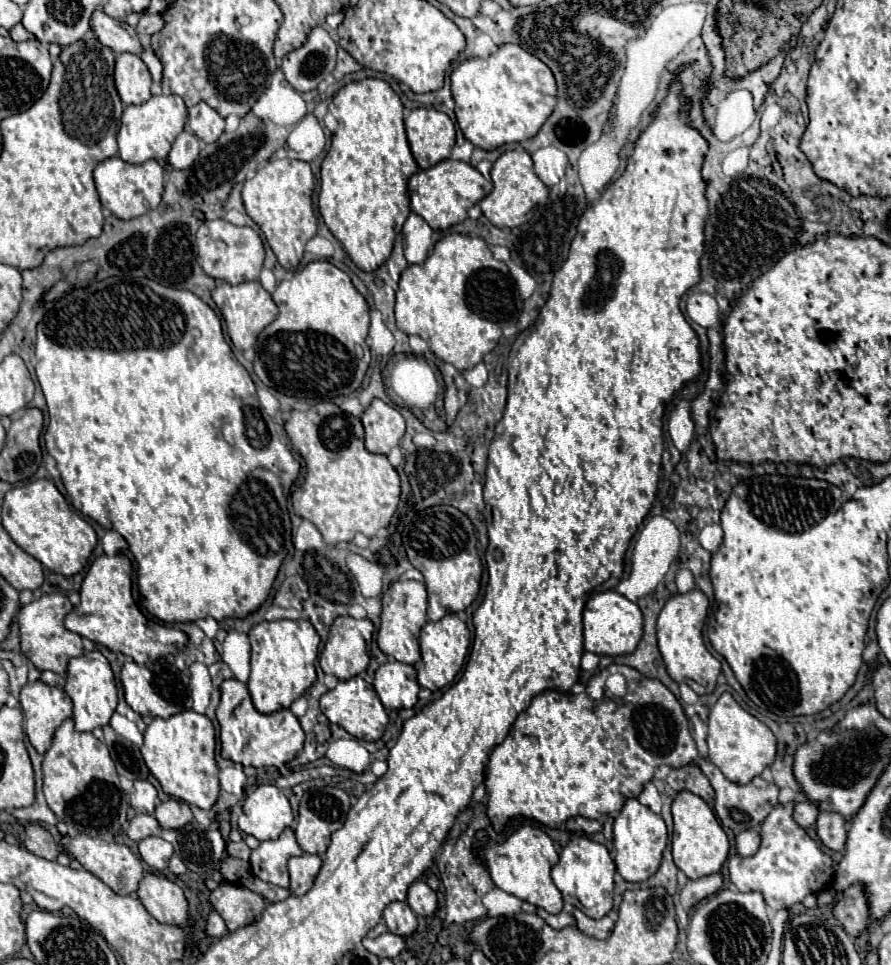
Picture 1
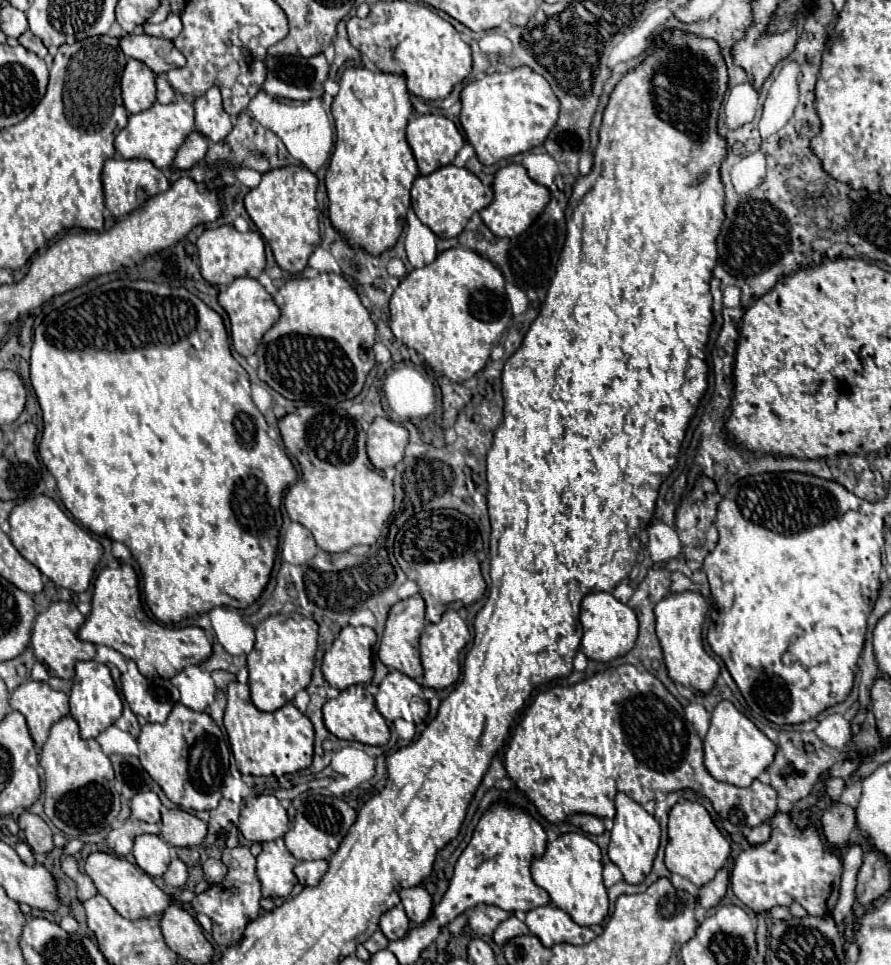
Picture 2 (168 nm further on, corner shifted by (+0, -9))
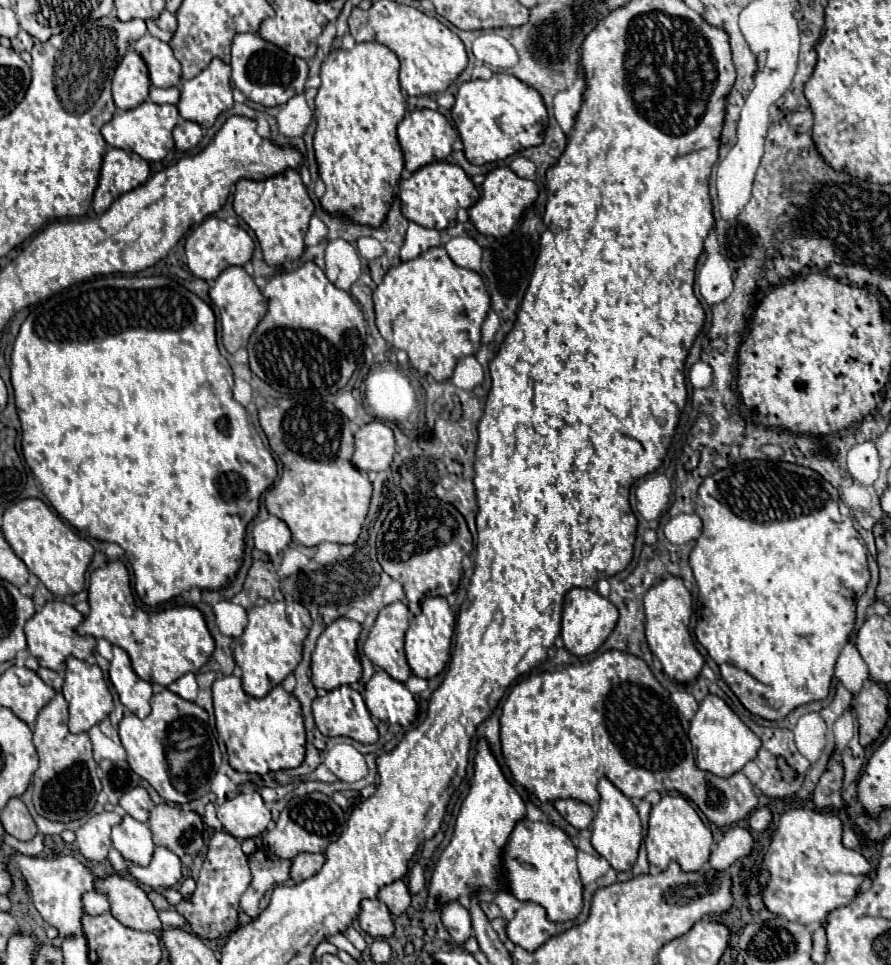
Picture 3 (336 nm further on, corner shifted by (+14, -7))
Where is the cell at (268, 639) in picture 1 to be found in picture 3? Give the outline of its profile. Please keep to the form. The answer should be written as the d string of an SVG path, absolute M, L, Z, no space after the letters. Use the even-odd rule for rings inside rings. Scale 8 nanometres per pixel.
M267 601L249 609L249 623L243 635L233 641L233 657L243 671L241 681L245 693L251 697L265 697L273 687L281 685L283 679L293 673L301 661L303 639L307 637L310 627L309 611L295 601L289 601L289 605L285 601Z

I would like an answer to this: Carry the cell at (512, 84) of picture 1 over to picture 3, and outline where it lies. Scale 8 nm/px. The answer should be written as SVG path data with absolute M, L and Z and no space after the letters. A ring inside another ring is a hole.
M495 73L487 81L471 79L461 83L451 117L463 141L465 157L473 165L507 159L521 149L541 145L547 125L547 109L541 93L509 73Z

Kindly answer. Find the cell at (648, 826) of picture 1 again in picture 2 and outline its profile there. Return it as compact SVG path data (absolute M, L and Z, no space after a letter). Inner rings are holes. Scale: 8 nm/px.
M625 793L615 795L615 823L611 829L611 841L609 841L609 859L621 869L623 879L627 883L641 883L647 877L647 871L651 871L651 863L655 859L657 847L659 847L659 823L653 815L649 815L637 801L627 797Z

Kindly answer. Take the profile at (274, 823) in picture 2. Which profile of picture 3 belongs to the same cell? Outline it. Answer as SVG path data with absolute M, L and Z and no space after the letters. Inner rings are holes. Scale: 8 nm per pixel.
M241 793L217 807L217 817L225 831L237 839L261 835L271 823L271 811L259 793Z

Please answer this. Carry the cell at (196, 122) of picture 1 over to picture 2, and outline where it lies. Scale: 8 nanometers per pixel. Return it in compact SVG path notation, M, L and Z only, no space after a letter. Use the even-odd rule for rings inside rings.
M213 85L205 95L195 99L195 129L209 137L213 143L227 137L227 133L233 129L231 115L223 109L221 103L221 91L217 85Z

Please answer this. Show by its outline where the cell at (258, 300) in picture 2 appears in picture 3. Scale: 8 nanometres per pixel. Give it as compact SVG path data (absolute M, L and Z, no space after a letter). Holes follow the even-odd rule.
M227 267L215 281L215 285L209 291L211 301L219 309L221 315L221 327L223 327L223 345L229 353L235 353L237 349L247 345L249 335L257 327L257 323L263 319L267 313L267 301L261 295L259 287L255 285L253 277L245 273L243 267Z

